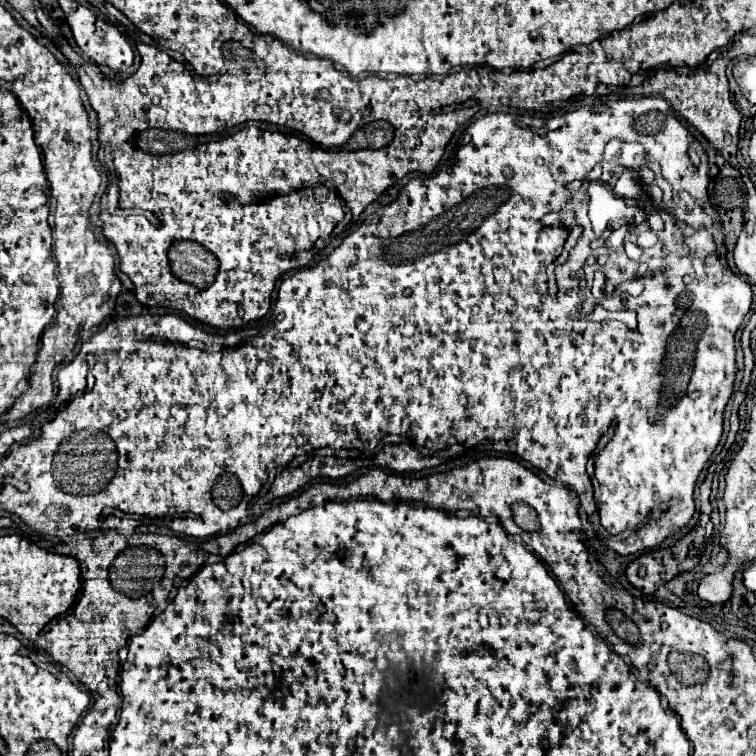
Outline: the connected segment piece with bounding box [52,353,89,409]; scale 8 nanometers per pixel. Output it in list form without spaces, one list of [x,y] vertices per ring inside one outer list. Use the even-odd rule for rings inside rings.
[[[78,354],[74,360],[63,367],[57,375],[58,395],[53,408],[60,408],[63,404],[71,400],[78,392],[86,390],[86,376],[89,372],[89,366],[86,361],[86,356]]]

